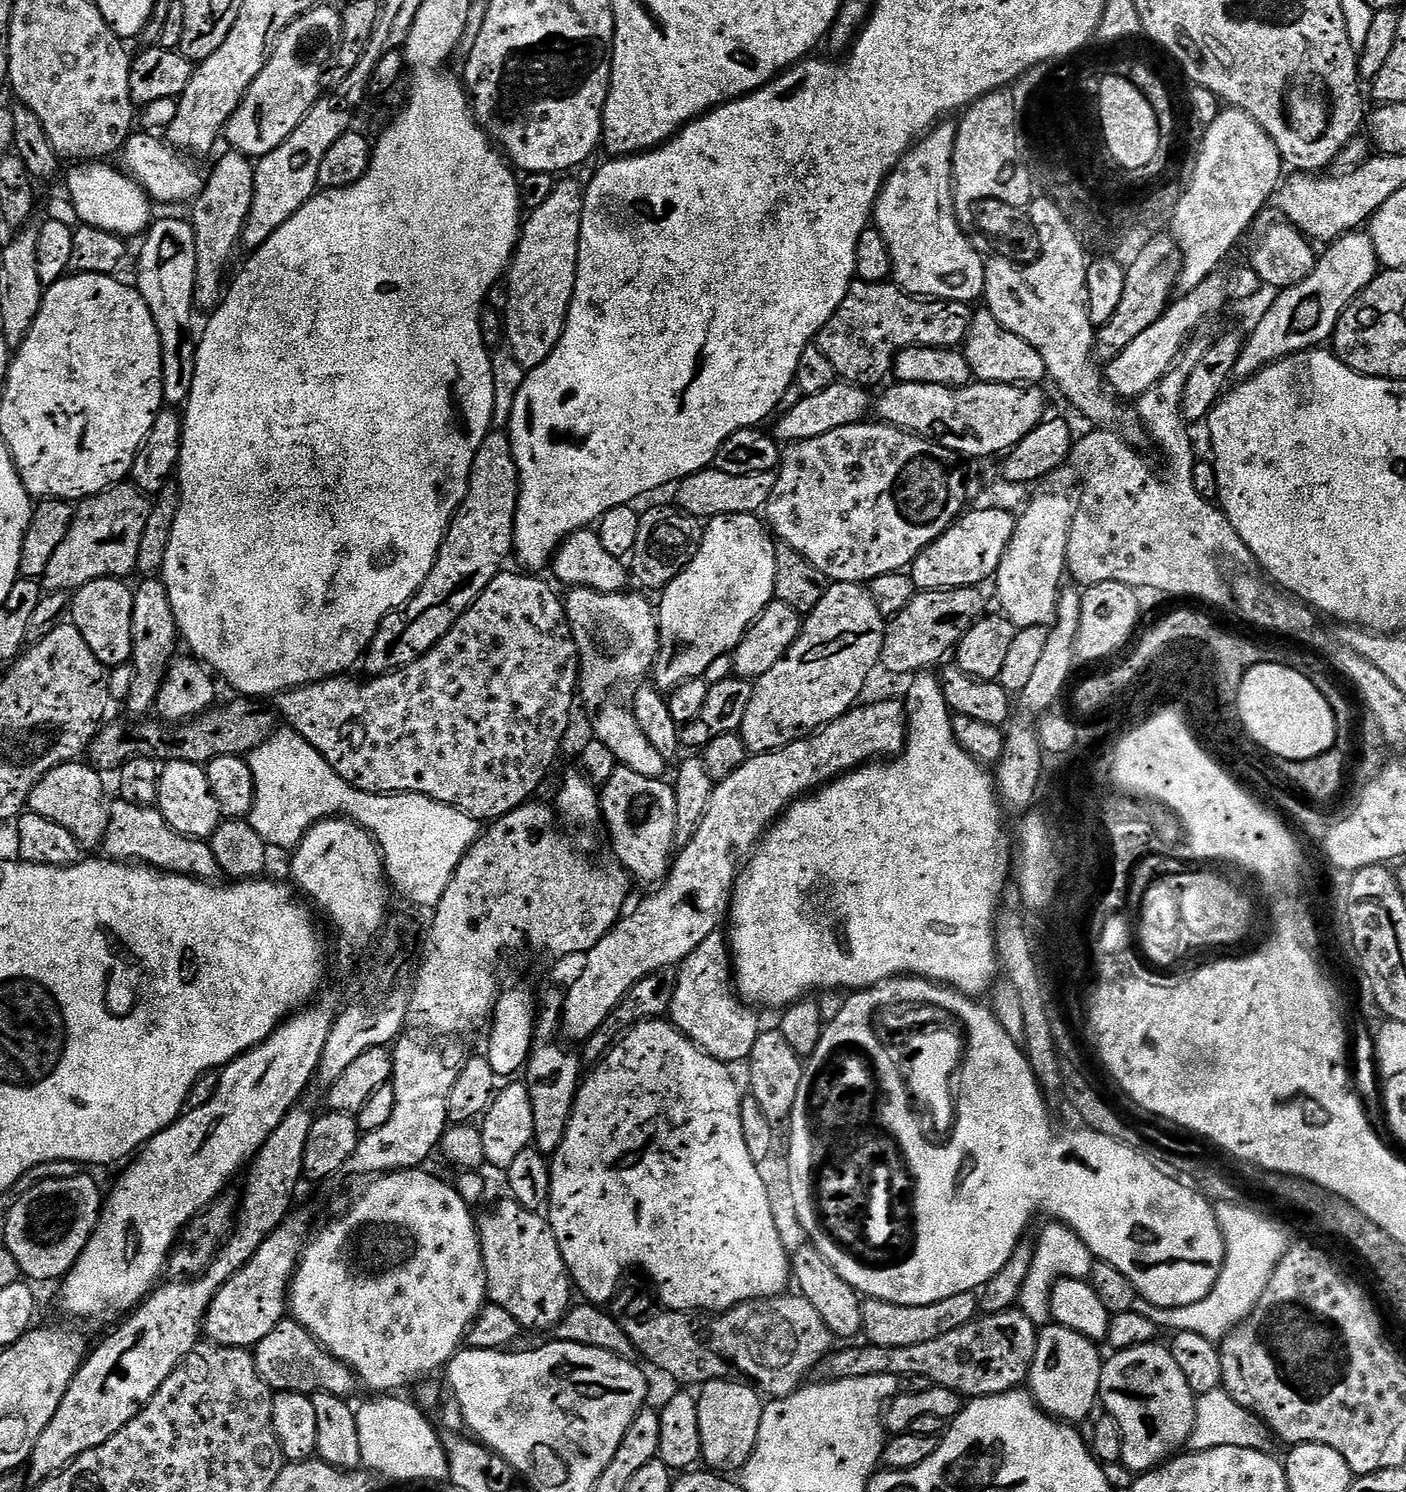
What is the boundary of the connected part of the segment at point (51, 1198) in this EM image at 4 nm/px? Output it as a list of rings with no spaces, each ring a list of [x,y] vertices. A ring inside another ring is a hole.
[[[87,1174],[42,1180],[31,1186],[11,1201],[8,1216],[2,1221],[2,1244],[14,1254],[21,1273],[29,1281],[59,1281],[76,1264],[100,1220],[102,1192],[100,1196],[99,1186]]]

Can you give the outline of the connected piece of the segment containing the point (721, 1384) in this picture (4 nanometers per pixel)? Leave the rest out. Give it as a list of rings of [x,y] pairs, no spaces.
[[[711,1380],[699,1389],[696,1405],[703,1463],[717,1474],[739,1473],[750,1462],[758,1442],[758,1426],[764,1413],[760,1393],[738,1380]]]

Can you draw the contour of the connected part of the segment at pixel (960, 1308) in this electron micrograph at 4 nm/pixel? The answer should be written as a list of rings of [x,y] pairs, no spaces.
[[[963,1292],[953,1294],[950,1298],[942,1298],[942,1302],[930,1302],[930,1306],[902,1306],[891,1304],[885,1300],[874,1300],[871,1298],[863,1301],[862,1310],[862,1336],[868,1344],[878,1347],[900,1347],[921,1345],[922,1342],[933,1341],[934,1338],[941,1338],[942,1334],[948,1334],[952,1330],[964,1327],[978,1316],[978,1296],[976,1292]]]

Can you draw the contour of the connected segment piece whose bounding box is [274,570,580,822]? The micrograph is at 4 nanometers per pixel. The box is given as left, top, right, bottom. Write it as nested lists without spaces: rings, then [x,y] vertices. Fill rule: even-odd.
[[[502,570],[482,590],[478,599],[470,605],[454,622],[454,626],[431,648],[422,658],[410,662],[410,666],[399,668],[396,672],[388,672],[384,676],[365,679],[365,684],[356,680],[348,680],[347,675],[337,676],[330,680],[320,680],[316,684],[308,684],[305,688],[292,688],[289,692],[281,692],[275,697],[274,708],[291,731],[296,732],[338,773],[343,780],[350,782],[363,792],[376,792],[380,796],[390,796],[393,792],[413,792],[422,794],[431,800],[455,806],[465,817],[483,822],[497,820],[523,804],[540,788],[540,783],[548,776],[552,763],[556,760],[556,751],[568,732],[568,719],[572,716],[572,703],[578,700],[578,681],[580,679],[580,655],[576,652],[576,643],[568,625],[568,615],[564,613],[564,600],[556,597],[556,592],[536,574],[521,574],[519,571]]]

